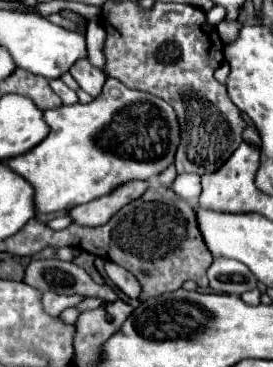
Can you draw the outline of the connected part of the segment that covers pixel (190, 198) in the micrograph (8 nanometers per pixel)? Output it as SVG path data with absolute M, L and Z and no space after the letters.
M177 174L177 178L171 184L171 190L181 196L183 200L195 204L199 194L201 194L201 180L197 174Z

